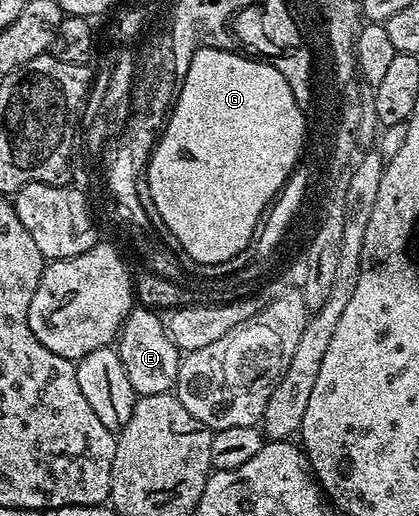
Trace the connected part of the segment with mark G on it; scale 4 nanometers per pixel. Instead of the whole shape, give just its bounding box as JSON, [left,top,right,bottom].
[146,47,298,260]

